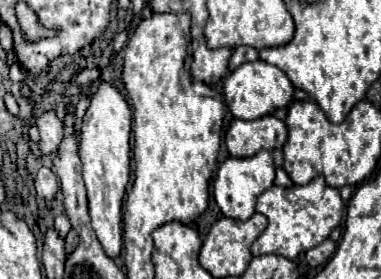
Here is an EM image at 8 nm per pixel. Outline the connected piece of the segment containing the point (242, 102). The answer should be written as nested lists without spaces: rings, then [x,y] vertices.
[[[264,60],[246,62],[238,66],[234,72],[230,72],[224,80],[224,100],[230,112],[242,120],[254,120],[266,114],[274,114],[274,110],[278,108],[286,108],[292,102],[292,94],[294,94],[294,86],[288,80],[288,76],[280,68]]]

